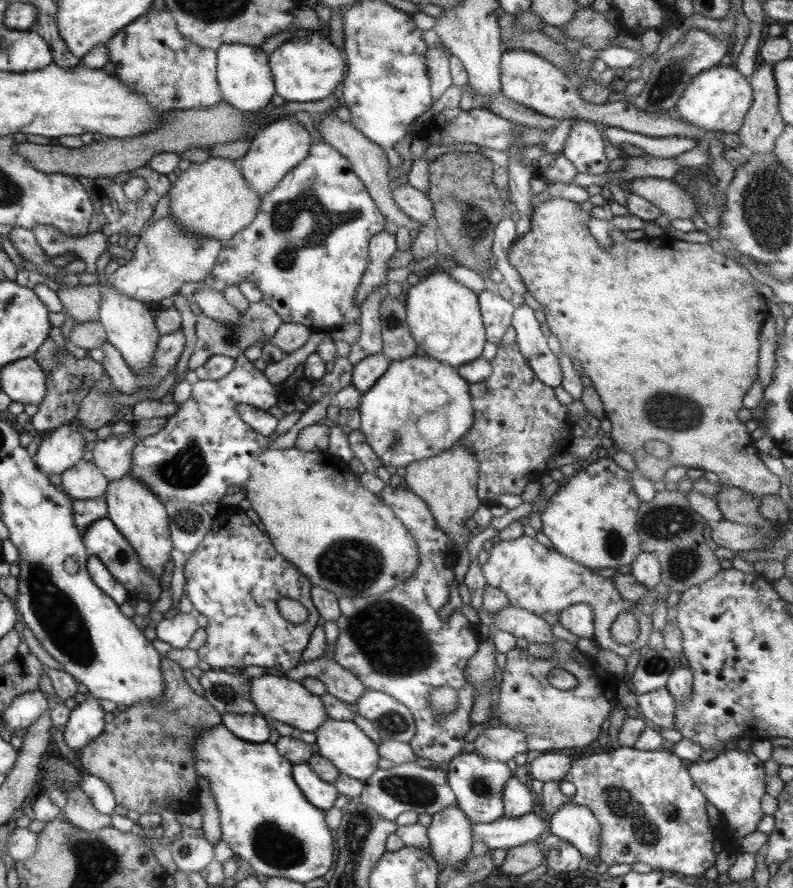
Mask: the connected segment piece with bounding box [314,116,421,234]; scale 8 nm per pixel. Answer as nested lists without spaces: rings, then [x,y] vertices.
[[[325,116],[314,127],[320,141],[329,144],[338,154],[341,154],[349,161],[352,172],[363,184],[365,191],[369,194],[371,200],[375,203],[375,207],[384,216],[385,220],[395,224],[397,228],[405,227],[414,234],[419,232],[421,225],[417,224],[415,220],[407,218],[399,208],[396,208],[395,202],[393,202],[390,194],[392,186],[390,186],[390,180],[387,176],[389,162],[386,160],[383,150],[377,144],[365,139],[365,136],[362,136],[350,122],[343,122],[336,116]]]

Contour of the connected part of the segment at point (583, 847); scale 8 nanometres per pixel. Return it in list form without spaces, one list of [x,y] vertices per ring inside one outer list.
[[[565,803],[549,819],[549,832],[571,843],[581,853],[583,862],[599,854],[601,826],[584,806]]]

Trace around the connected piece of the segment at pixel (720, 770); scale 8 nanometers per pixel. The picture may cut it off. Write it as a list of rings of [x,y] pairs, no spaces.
[[[729,750],[709,761],[691,761],[687,772],[705,800],[713,804],[721,816],[719,834],[723,849],[739,848],[741,839],[757,830],[757,823],[764,815],[760,807],[761,796],[765,794],[763,763],[751,752]]]

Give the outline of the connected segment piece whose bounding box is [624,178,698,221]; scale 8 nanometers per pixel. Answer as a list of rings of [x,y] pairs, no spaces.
[[[633,179],[624,188],[628,194],[635,194],[659,208],[669,221],[674,218],[687,220],[698,214],[693,199],[671,180]]]

